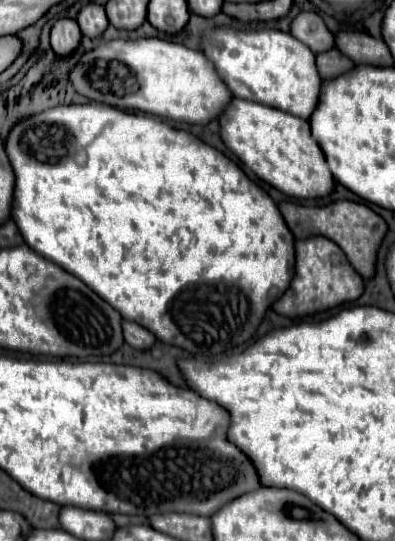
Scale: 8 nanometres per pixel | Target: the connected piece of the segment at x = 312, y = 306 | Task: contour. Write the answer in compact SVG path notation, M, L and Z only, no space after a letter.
M314 235L308 239L296 241L294 247L296 247L296 271L286 293L272 305L276 313L286 317L304 317L344 301L354 301L362 295L364 291L362 277L352 269L342 249L334 241L322 235Z

